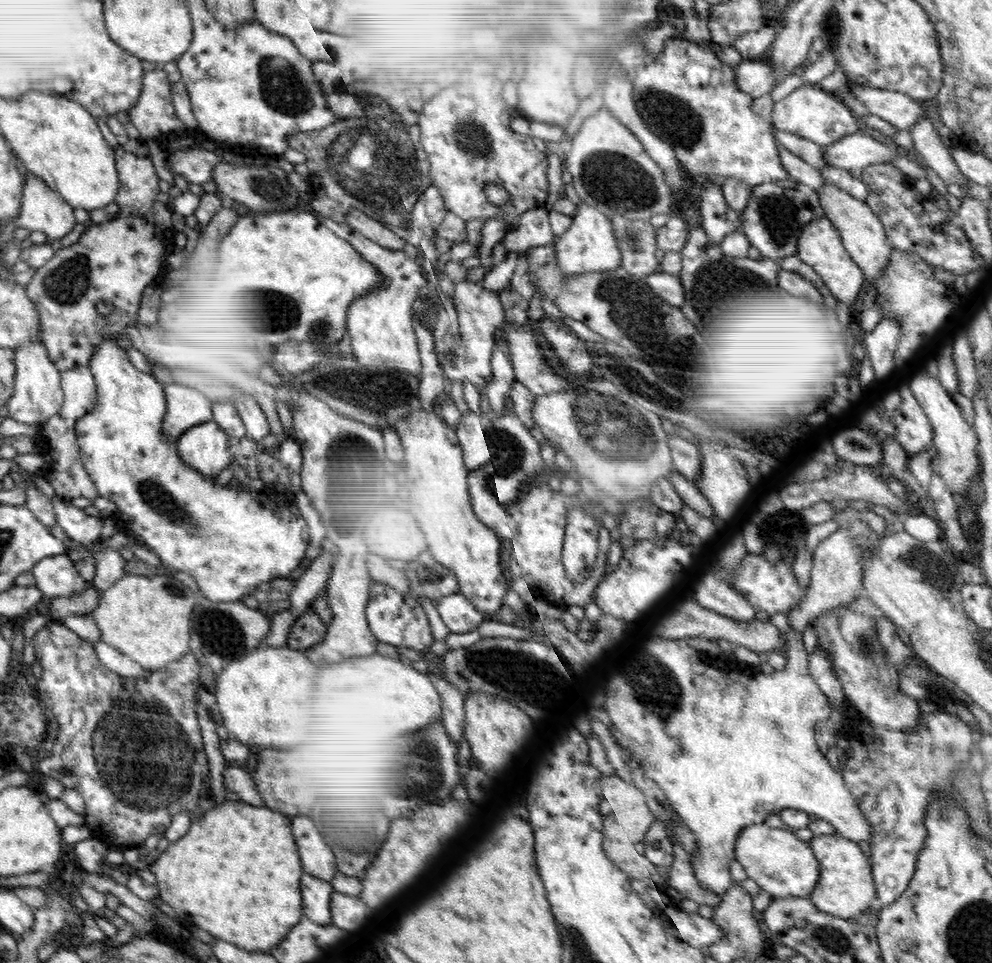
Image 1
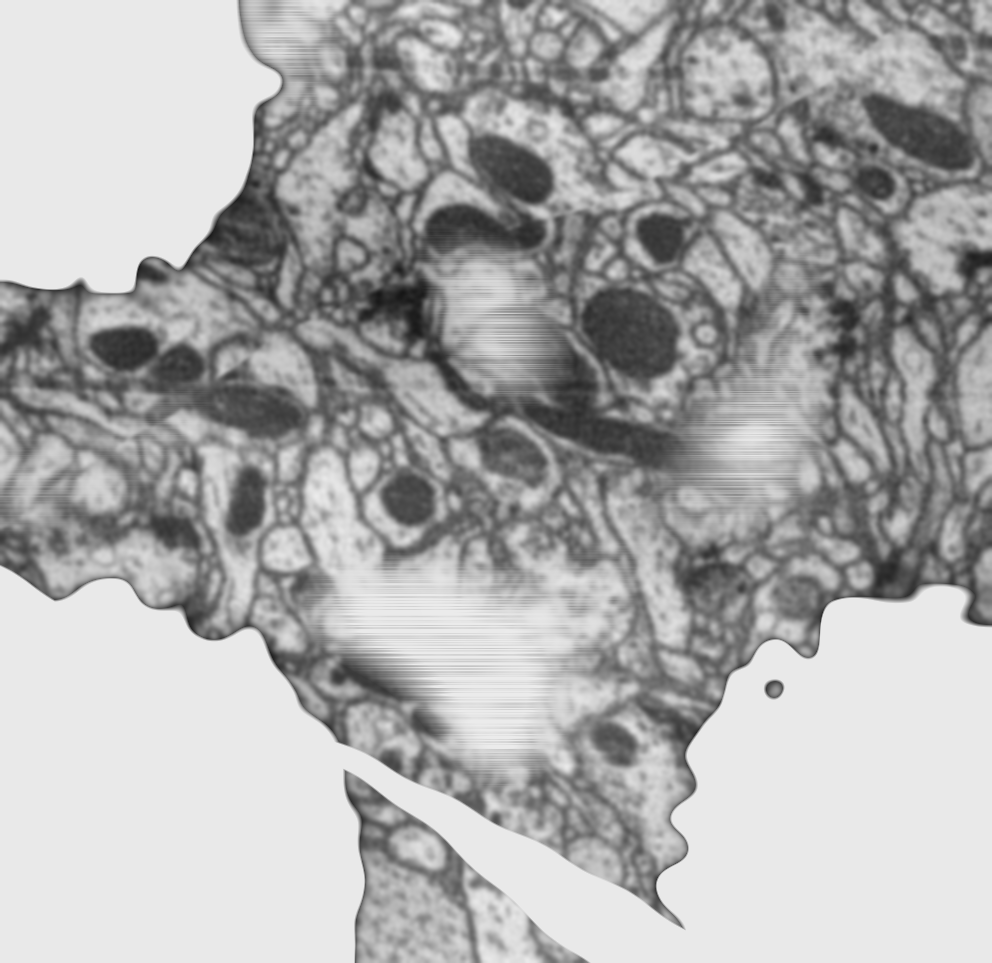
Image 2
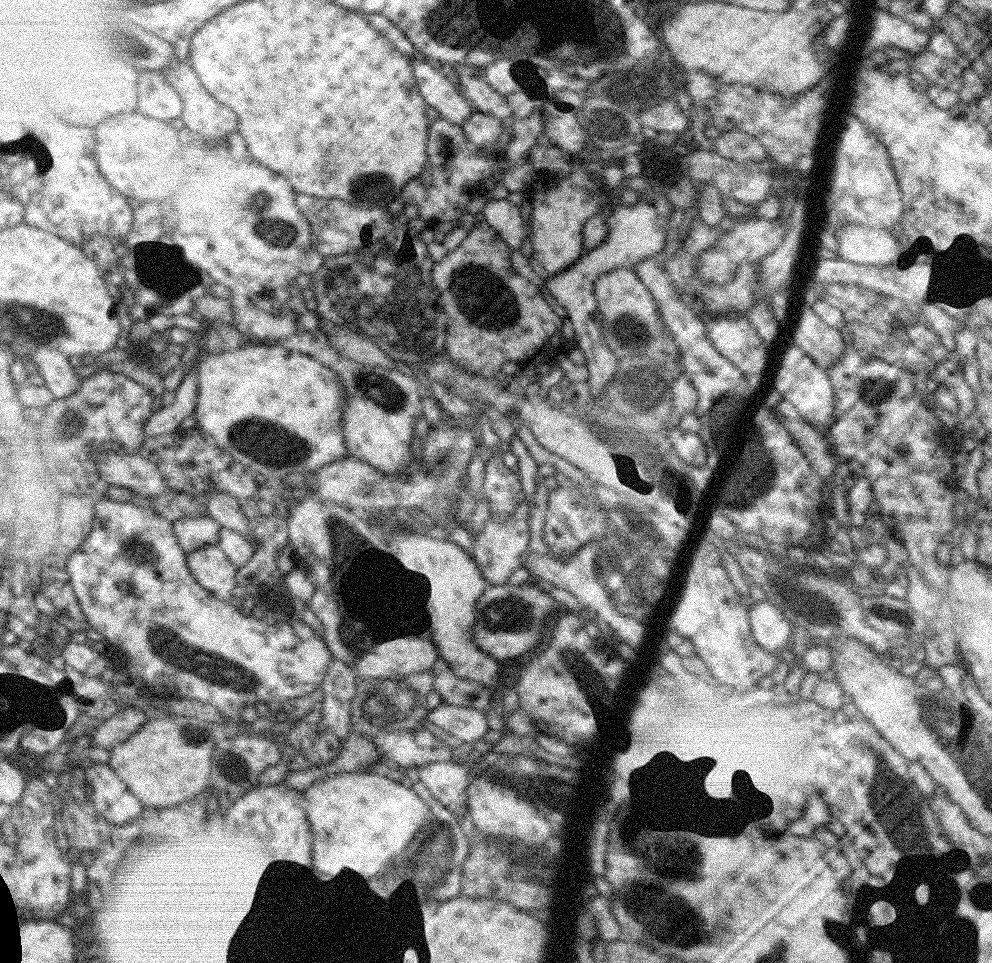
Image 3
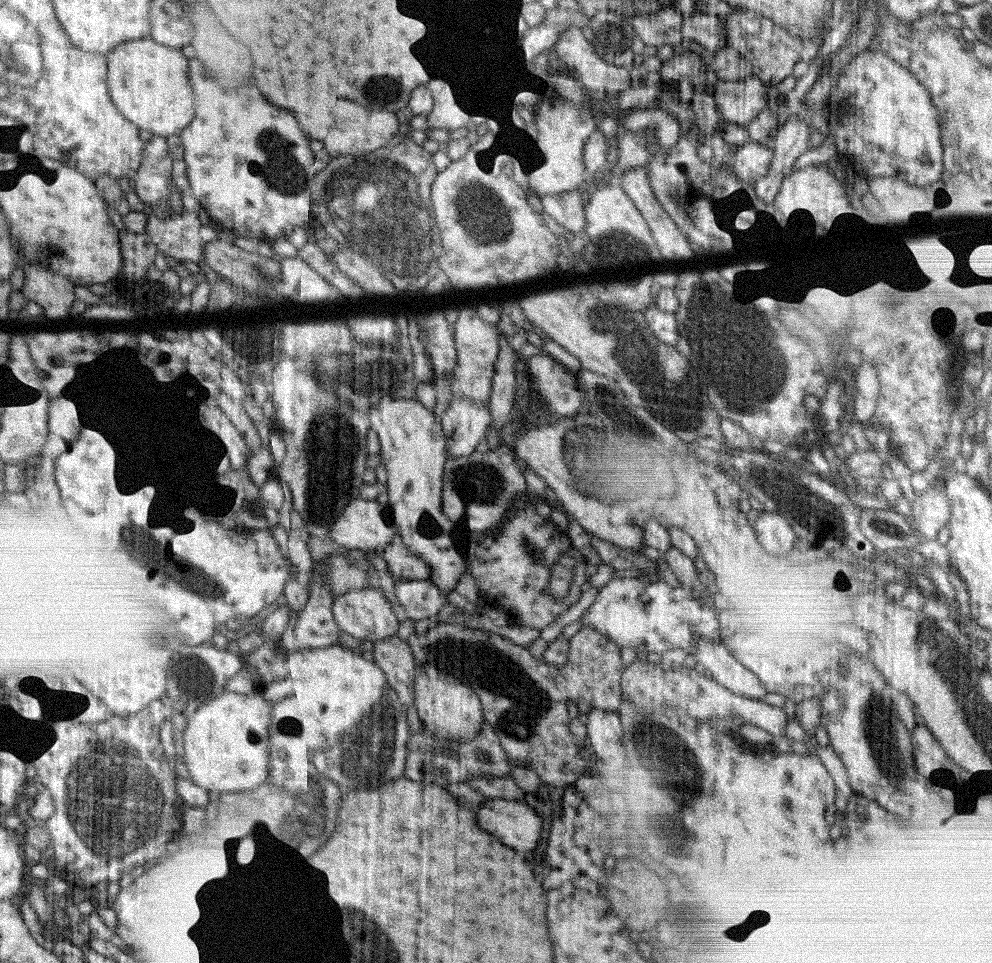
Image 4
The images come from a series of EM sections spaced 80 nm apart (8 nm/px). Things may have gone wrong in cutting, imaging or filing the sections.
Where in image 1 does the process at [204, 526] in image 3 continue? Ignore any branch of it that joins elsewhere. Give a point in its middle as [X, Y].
[187, 407]

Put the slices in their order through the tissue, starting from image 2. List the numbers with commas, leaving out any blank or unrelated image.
2, 1, 4, 3

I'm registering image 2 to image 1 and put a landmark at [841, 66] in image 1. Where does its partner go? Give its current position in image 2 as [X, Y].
[675, 108]

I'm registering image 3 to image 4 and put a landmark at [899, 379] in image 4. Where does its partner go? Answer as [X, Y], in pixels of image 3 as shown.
[890, 469]

